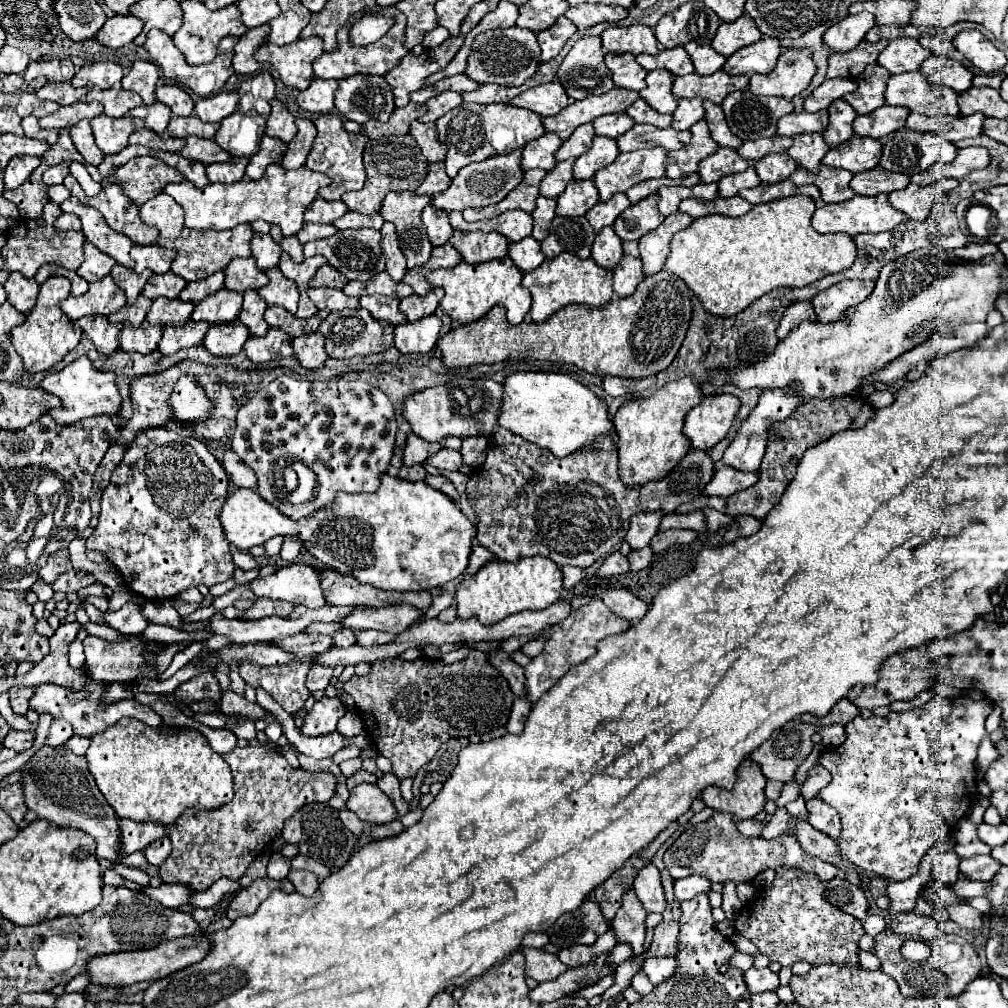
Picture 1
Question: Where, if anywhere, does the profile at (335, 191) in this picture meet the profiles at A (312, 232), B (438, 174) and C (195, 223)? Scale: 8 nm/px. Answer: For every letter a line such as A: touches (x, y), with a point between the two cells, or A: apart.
A: apart
B: apart
C: touches (322, 173)

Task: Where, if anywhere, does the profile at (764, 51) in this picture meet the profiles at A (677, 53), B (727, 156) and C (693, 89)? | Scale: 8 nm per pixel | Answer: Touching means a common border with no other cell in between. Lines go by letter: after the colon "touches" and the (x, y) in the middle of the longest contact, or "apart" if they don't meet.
A: apart
B: apart
C: touches (734, 75)

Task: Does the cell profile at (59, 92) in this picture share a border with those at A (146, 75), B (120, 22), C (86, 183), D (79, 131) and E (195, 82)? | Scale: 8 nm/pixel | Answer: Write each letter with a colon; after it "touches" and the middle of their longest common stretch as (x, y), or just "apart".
A: apart
B: apart
C: apart
D: apart
E: apart

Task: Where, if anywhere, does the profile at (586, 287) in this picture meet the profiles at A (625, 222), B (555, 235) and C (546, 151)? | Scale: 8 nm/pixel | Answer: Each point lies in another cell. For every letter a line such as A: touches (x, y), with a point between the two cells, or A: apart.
A: apart
B: touches (569, 253)
C: apart

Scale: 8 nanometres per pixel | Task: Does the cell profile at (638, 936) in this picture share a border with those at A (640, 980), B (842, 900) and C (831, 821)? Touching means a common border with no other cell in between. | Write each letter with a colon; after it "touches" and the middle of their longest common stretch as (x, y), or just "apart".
A: apart
B: apart
C: apart

